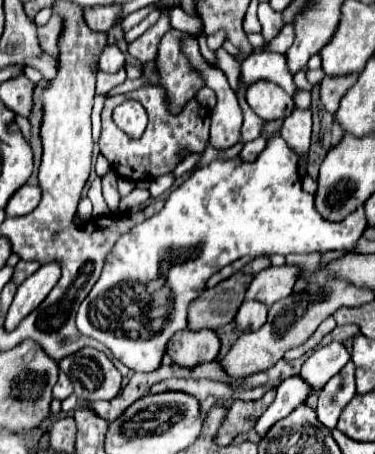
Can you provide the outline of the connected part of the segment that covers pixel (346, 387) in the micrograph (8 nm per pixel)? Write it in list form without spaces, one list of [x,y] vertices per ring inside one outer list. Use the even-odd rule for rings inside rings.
[[[346,363],[344,369],[334,375],[326,387],[320,391],[320,401],[316,407],[318,421],[326,429],[334,429],[334,423],[338,421],[338,415],[342,409],[350,403],[350,399],[356,395],[354,391],[354,363]]]

